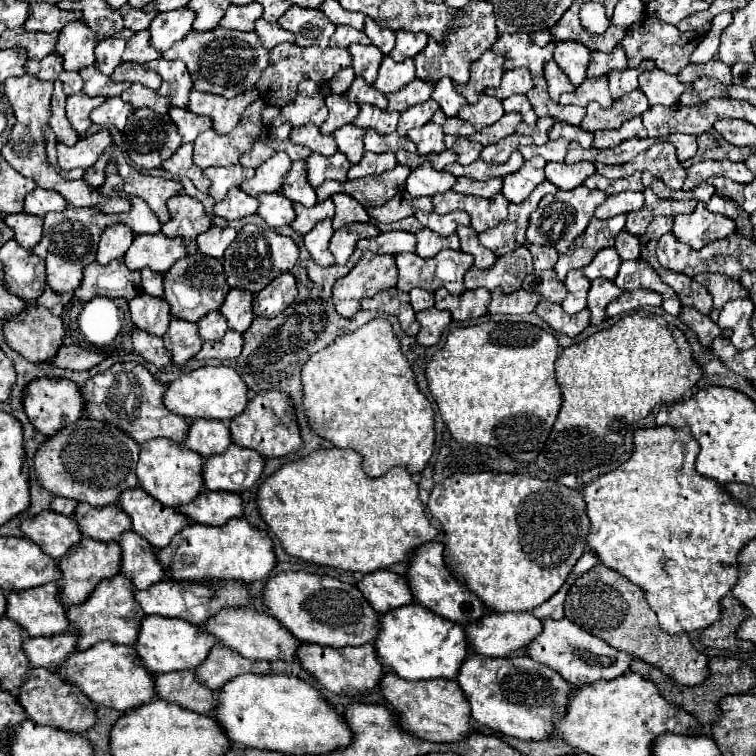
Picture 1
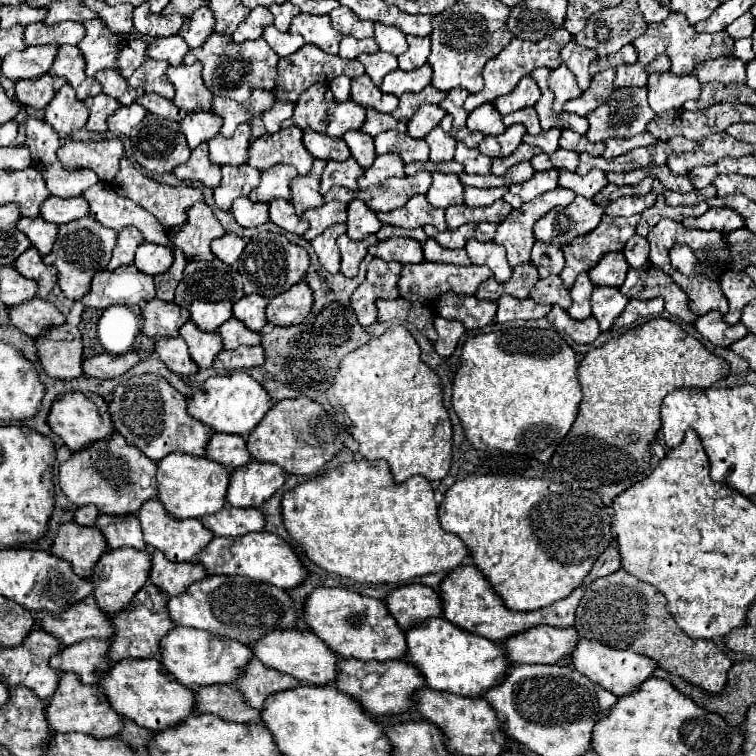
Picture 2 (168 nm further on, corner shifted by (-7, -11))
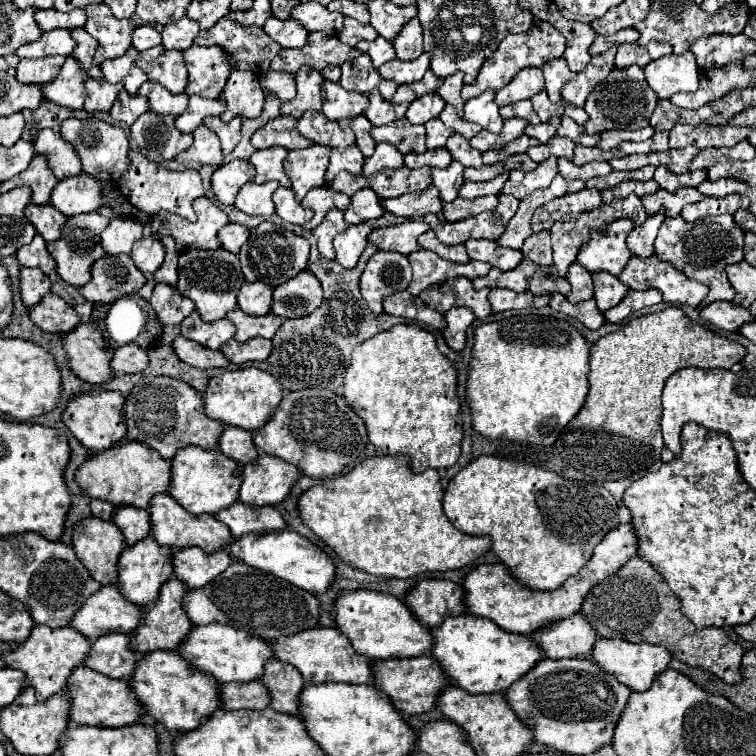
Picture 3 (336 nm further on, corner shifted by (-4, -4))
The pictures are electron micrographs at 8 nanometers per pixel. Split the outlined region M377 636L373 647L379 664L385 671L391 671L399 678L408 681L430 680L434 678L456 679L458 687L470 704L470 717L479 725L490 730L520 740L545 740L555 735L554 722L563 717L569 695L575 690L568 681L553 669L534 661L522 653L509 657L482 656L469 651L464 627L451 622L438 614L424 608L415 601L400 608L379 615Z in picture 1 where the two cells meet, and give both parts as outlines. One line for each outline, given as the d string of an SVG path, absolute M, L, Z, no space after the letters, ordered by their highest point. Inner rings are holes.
M415 601L379 615L373 647L379 664L408 681L446 678L454 680L462 662L469 656L464 627L424 608Z
M470 652L455 679L470 704L473 721L520 740L545 740L555 735L553 724L563 717L569 695L575 690L558 672L522 653L489 657Z

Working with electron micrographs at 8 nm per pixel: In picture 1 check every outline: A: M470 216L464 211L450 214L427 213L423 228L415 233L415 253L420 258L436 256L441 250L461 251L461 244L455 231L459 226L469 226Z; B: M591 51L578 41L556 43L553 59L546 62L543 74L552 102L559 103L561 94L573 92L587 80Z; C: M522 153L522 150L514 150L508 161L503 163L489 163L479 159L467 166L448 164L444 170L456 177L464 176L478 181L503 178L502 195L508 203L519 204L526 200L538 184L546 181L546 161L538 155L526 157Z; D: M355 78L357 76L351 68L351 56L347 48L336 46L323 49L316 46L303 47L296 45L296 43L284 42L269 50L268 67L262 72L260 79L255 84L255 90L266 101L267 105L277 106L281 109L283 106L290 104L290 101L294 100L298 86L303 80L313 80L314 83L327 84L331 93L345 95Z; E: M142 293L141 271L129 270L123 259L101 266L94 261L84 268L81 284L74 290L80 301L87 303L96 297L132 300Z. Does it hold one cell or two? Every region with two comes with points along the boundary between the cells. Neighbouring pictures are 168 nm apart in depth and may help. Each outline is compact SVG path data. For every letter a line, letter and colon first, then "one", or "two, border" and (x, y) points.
A: two, border (423, 227), (432, 229), (440, 235), (454, 233)
B: two, border (553, 58), (564, 73), (574, 87)
C: two, border (526, 157), (516, 171), (503, 178)
D: two, border (350, 67), (344, 67), (339, 70), (327, 83)
E: one

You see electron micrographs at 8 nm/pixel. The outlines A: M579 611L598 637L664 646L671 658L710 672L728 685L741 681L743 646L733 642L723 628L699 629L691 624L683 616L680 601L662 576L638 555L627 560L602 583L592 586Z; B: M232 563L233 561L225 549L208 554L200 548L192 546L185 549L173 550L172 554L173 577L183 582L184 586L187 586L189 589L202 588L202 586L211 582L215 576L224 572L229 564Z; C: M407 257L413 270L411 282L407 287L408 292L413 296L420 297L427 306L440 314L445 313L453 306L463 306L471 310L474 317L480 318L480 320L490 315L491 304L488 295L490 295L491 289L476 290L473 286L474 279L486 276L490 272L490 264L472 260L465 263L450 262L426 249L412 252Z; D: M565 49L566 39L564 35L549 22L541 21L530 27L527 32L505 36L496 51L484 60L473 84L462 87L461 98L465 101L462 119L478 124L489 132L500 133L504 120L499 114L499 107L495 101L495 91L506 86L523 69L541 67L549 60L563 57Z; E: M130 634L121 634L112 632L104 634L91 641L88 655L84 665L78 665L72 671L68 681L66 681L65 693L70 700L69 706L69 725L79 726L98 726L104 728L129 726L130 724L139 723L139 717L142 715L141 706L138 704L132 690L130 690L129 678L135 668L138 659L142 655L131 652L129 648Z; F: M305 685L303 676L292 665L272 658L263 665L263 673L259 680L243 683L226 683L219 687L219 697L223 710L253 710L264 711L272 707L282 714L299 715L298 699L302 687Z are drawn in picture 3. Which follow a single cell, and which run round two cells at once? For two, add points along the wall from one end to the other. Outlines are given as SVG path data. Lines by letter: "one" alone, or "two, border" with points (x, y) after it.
A: one
B: one
C: two, border (472, 281), (465, 276), (446, 279), (426, 287), (417, 295)
D: two, border (494, 91), (492, 89), (485, 89), (478, 95), (465, 101)
E: two, border (84, 665), (110, 677), (128, 679)
F: two, border (258, 681), (269, 693), (270, 705)

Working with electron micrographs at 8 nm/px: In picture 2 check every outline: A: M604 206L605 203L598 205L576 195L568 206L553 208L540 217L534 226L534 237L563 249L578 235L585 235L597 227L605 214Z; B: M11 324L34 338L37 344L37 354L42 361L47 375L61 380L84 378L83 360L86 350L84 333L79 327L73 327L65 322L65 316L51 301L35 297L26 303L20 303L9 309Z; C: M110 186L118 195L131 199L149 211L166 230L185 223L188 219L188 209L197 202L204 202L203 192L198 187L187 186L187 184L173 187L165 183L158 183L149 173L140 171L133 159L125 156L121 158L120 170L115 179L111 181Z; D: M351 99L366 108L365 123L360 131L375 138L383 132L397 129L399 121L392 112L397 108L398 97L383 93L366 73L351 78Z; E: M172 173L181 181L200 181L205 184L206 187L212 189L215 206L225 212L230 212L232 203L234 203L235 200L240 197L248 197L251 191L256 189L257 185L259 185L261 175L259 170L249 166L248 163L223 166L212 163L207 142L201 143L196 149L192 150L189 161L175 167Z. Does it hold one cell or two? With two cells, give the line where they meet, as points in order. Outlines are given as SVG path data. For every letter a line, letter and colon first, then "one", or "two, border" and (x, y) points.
A: one
B: two, border (65, 323), (53, 326), (34, 338)
C: one
D: two, border (366, 108), (371, 106), (380, 112), (389, 112), (391, 114)
E: two, border (221, 166), (221, 177), (214, 190)

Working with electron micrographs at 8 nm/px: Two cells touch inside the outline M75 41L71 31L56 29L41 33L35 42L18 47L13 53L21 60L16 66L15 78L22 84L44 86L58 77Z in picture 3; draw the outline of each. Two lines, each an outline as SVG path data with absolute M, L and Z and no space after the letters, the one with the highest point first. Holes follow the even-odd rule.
M56 29L41 33L35 42L18 47L13 53L20 59L41 59L47 56L70 57L75 48L75 41L71 31Z
M47 56L41 59L21 59L16 66L15 78L22 84L44 86L58 77L65 56Z

